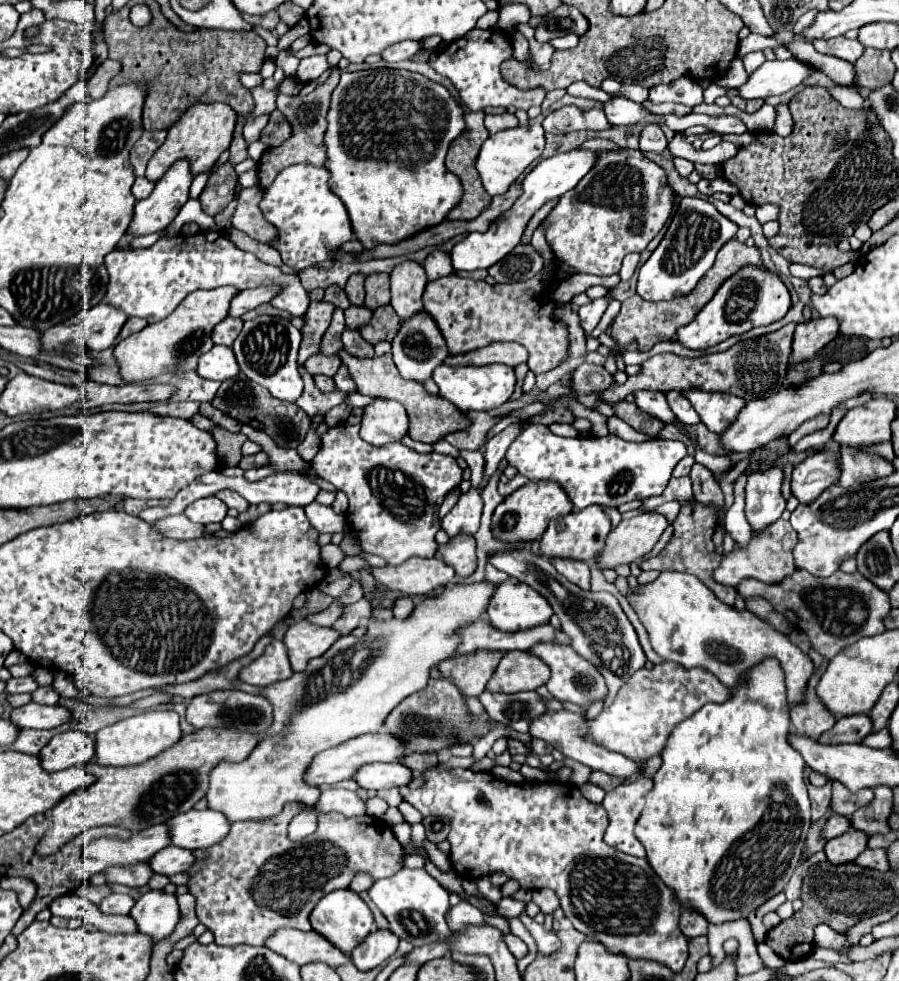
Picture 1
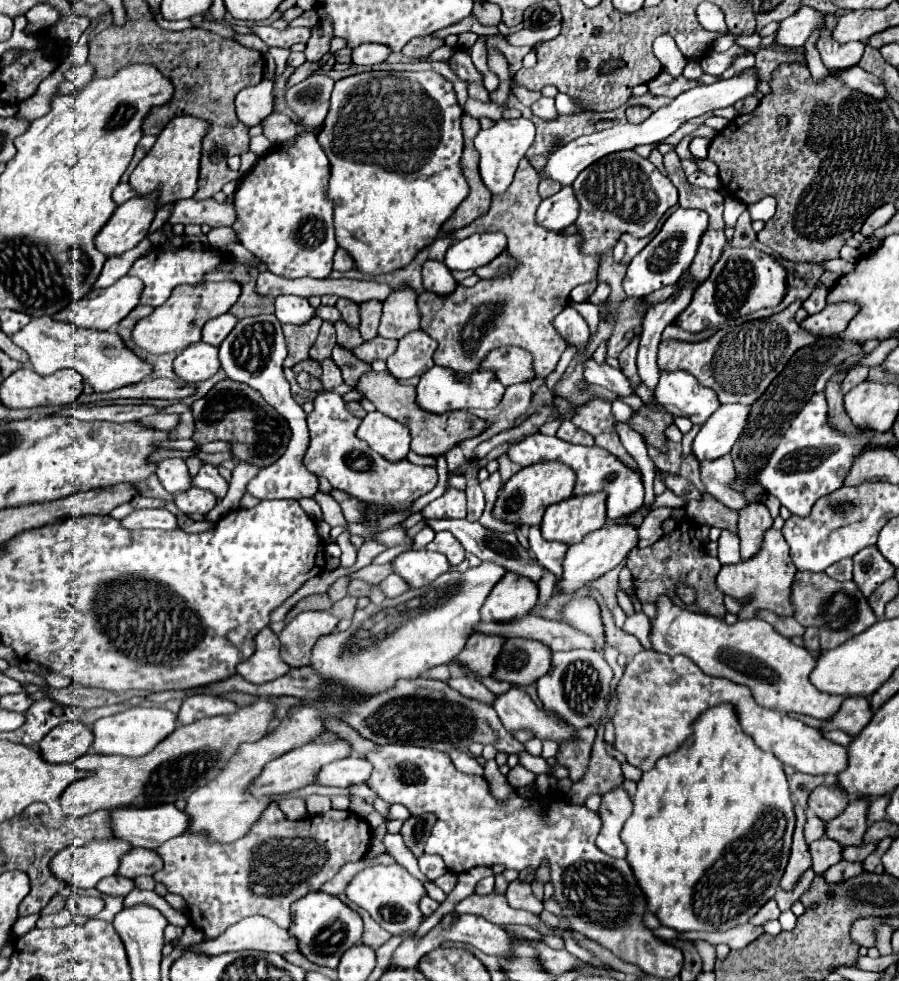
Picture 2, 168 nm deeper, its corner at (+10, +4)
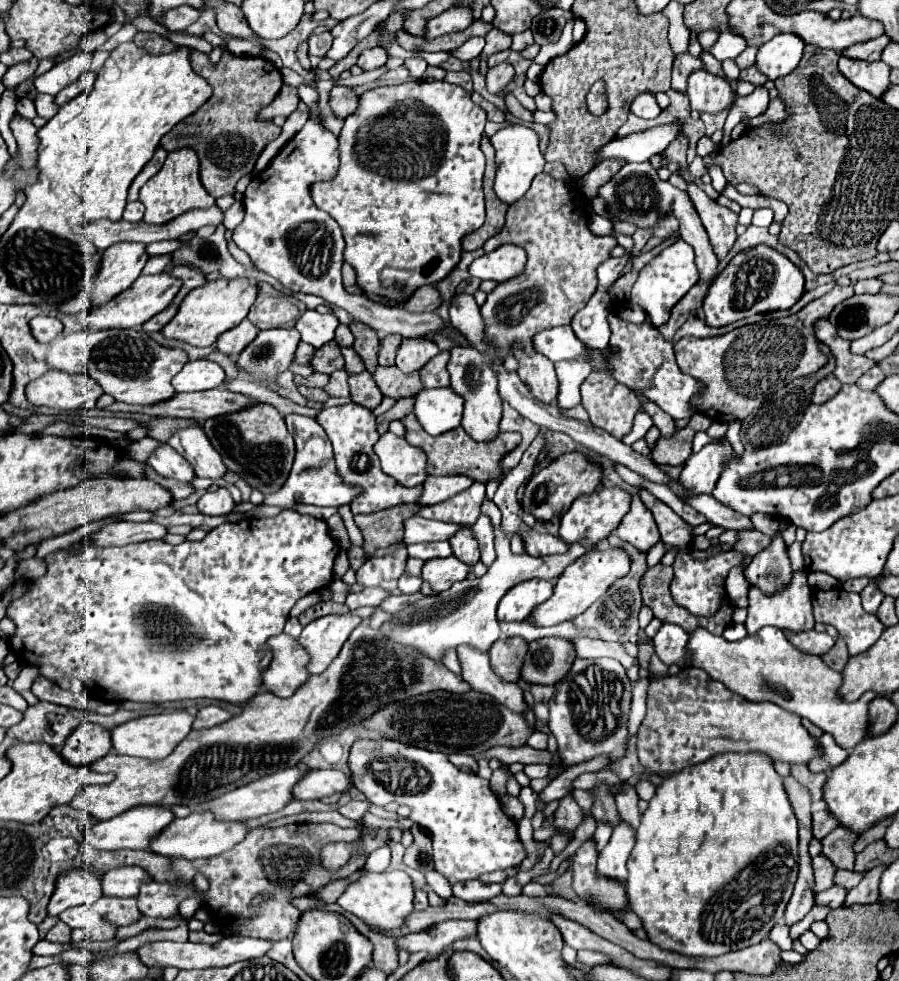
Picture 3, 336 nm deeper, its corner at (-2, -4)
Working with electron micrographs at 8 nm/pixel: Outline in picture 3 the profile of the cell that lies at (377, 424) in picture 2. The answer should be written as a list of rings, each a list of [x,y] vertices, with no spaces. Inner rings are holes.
[[[392,432],[380,436],[374,446],[376,456],[380,458],[382,472],[398,480],[402,486],[420,486],[426,480],[426,456],[420,448],[408,444],[404,438],[398,438]]]

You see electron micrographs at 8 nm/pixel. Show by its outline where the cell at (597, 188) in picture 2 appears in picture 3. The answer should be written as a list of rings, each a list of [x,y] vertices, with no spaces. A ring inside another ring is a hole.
[[[628,162],[608,184],[600,188],[600,196],[606,198],[610,214],[620,222],[632,222],[638,224],[638,228],[650,228],[656,226],[664,216],[674,214],[680,220],[680,236],[694,248],[696,252],[696,266],[700,270],[700,280],[710,278],[716,272],[718,258],[710,246],[708,234],[698,218],[698,212],[694,210],[694,204],[690,196],[678,188],[674,188],[670,182],[664,182],[658,178],[658,172],[650,162],[632,164]]]

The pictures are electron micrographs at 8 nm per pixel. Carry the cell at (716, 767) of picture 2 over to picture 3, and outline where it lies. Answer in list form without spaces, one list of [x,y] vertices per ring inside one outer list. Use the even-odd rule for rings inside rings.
[[[760,752],[750,754],[718,754],[702,764],[684,768],[682,772],[666,778],[662,786],[658,786],[656,796],[650,800],[648,810],[642,814],[640,828],[636,832],[636,846],[628,858],[628,878],[626,878],[626,892],[628,892],[628,908],[638,914],[642,920],[642,928],[648,934],[648,940],[660,946],[662,950],[678,952],[684,956],[708,956],[716,958],[732,950],[742,950],[752,944],[762,942],[768,932],[784,922],[784,910],[792,896],[794,882],[798,876],[798,822],[784,792],[782,776],[776,774],[770,758]]]

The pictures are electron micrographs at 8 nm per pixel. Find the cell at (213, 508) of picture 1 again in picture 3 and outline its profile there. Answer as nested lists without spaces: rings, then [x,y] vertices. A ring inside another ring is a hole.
[[[218,488],[216,492],[206,492],[198,500],[198,510],[206,516],[226,516],[234,508],[234,500],[226,488]]]

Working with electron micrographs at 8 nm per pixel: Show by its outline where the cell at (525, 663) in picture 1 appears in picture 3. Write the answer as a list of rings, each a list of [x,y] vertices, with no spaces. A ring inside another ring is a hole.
[[[550,636],[530,642],[530,650],[524,658],[522,680],[530,684],[556,684],[568,674],[568,668],[576,660],[572,640]]]

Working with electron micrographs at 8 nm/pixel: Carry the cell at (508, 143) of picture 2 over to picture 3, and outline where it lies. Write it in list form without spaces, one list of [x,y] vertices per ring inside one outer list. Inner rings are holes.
[[[504,126],[500,128],[492,138],[490,138],[494,150],[496,150],[496,164],[498,164],[498,172],[496,172],[496,182],[494,182],[494,192],[496,196],[506,202],[512,204],[516,200],[520,200],[528,188],[530,182],[534,180],[536,174],[540,174],[544,170],[544,156],[538,148],[538,134],[526,126]]]

